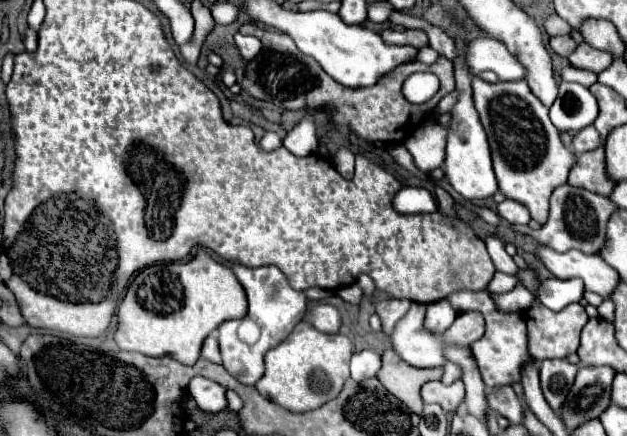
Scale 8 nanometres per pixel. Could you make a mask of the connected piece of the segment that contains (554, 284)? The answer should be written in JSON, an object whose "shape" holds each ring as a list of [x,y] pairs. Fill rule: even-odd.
{"shape":[[[548,278],[540,280],[536,288],[538,300],[550,308],[550,310],[562,310],[572,302],[578,302],[582,298],[584,284],[578,278],[570,280],[558,280],[558,278]]]}

